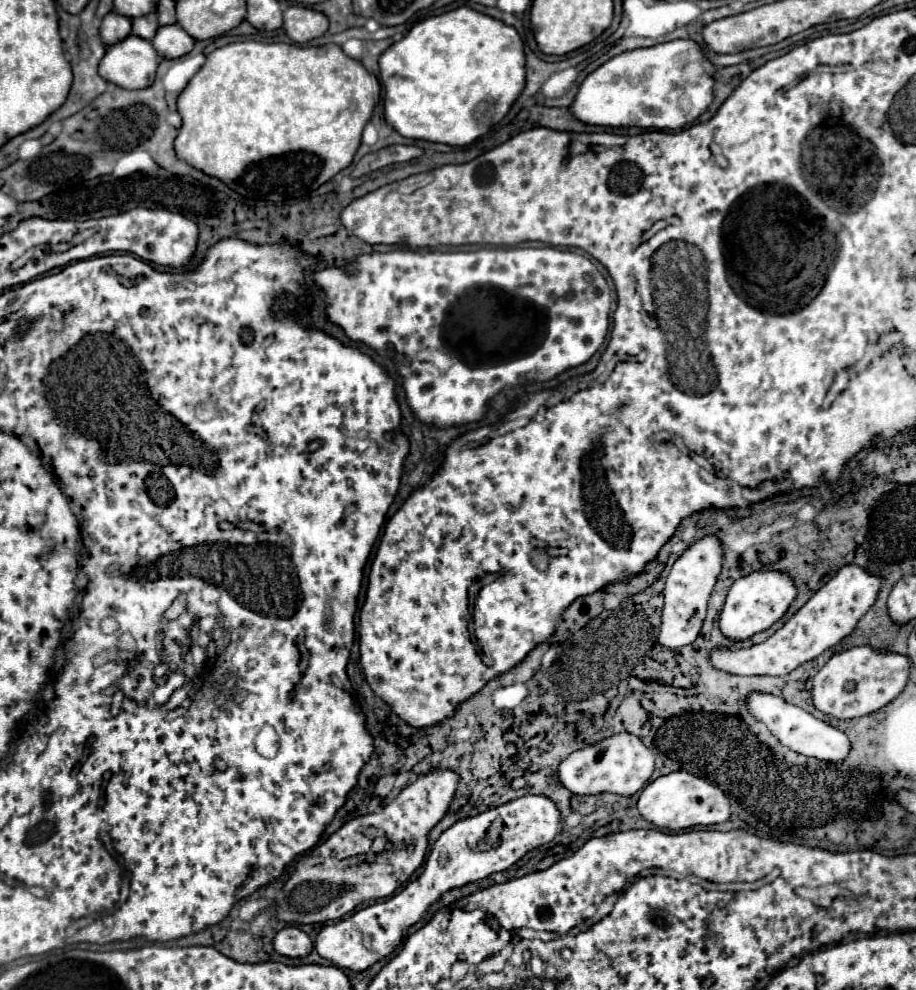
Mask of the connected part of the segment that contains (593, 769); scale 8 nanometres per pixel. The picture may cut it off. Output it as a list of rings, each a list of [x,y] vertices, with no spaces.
[[[618,733],[596,745],[570,753],[560,763],[560,781],[566,789],[576,795],[598,795],[598,793],[616,793],[616,795],[634,795],[646,787],[656,767],[656,757],[636,735]]]

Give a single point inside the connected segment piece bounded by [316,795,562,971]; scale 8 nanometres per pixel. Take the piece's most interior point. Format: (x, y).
(462, 854)

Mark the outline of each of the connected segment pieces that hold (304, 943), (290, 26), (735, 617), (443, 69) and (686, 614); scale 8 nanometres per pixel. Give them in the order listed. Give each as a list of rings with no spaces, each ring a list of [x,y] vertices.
[[[286,927],[276,933],[274,937],[274,949],[290,959],[302,959],[308,957],[314,949],[308,935],[304,935],[298,927]]]
[[[290,5],[284,11],[284,31],[292,41],[306,43],[328,31],[328,19],[304,5]]]
[[[754,571],[738,581],[728,591],[726,603],[720,613],[720,631],[730,641],[744,641],[770,625],[774,625],[790,607],[796,597],[794,581],[780,571]]]
[[[458,7],[454,11],[434,15],[434,17],[428,17],[424,21],[416,23],[406,33],[404,39],[400,39],[398,43],[392,43],[380,55],[380,77],[382,77],[382,85],[384,85],[384,117],[402,137],[446,143],[446,145],[452,145],[452,147],[466,147],[466,145],[474,143],[478,137],[486,135],[496,123],[500,123],[506,117],[506,113],[510,111],[510,107],[514,105],[514,101],[520,97],[520,91],[524,91],[524,43],[522,43],[518,31],[514,27],[502,23],[500,19],[484,15],[484,13],[474,11],[470,7]]]
[[[712,535],[694,543],[672,565],[672,571],[666,579],[666,589],[664,589],[664,609],[662,609],[662,623],[658,633],[660,647],[676,651],[694,643],[694,639],[702,629],[702,621],[706,617],[706,603],[718,579],[720,569],[722,569],[722,545]]]

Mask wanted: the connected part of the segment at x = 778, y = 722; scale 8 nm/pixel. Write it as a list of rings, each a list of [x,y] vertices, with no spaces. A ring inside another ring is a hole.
[[[752,693],[748,699],[748,709],[750,713],[764,721],[766,727],[780,739],[782,745],[790,747],[792,751],[800,753],[800,755],[808,755],[808,757],[816,757],[820,761],[828,761],[828,763],[842,763],[848,753],[850,753],[850,739],[846,733],[834,729],[832,725],[812,717],[808,711],[786,703],[784,699],[776,697],[776,695],[766,695],[766,693]]]

